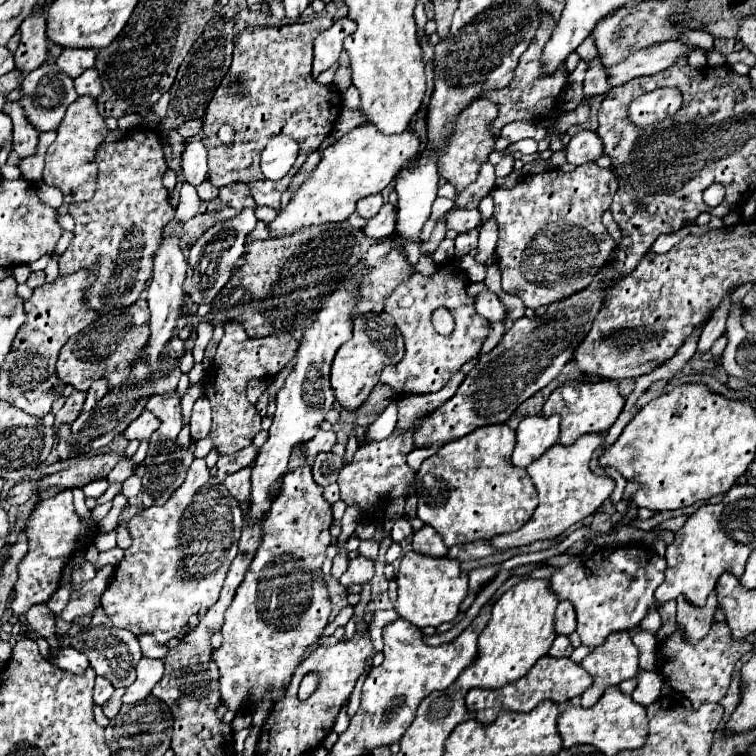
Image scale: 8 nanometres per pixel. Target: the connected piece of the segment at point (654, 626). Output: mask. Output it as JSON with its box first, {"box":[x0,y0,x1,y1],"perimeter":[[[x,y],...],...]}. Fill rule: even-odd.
{"box":[639,605,661,633],"perimeter":[[[653,605],[653,607],[649,609],[647,617],[643,619],[643,623],[639,623],[639,627],[643,627],[645,631],[651,631],[651,633],[655,633],[655,631],[661,627],[661,617],[659,617],[659,613],[657,613],[657,605]]]}

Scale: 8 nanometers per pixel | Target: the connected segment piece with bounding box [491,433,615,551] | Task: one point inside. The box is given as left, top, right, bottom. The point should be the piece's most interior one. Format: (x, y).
(569, 491)

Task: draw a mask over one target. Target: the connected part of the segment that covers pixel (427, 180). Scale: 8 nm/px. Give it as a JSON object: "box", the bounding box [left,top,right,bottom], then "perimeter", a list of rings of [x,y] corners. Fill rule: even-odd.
{"box":[395,159,439,239],"perimeter":[[[423,159],[423,161],[419,161],[419,165],[407,167],[407,169],[403,169],[399,173],[397,185],[395,185],[395,191],[399,195],[399,203],[397,203],[397,233],[403,235],[405,239],[419,239],[419,231],[421,231],[423,223],[429,219],[431,205],[433,205],[433,201],[437,197],[437,181],[439,181],[437,165],[431,159]]]}

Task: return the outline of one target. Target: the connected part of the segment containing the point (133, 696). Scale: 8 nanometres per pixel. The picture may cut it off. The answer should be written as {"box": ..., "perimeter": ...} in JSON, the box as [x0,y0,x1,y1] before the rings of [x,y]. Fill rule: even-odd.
{"box":[123,659,163,703],"perimeter":[[[141,659],[137,665],[137,679],[133,685],[125,689],[123,703],[139,703],[143,701],[151,689],[157,685],[157,681],[163,675],[163,661],[161,659]]]}

